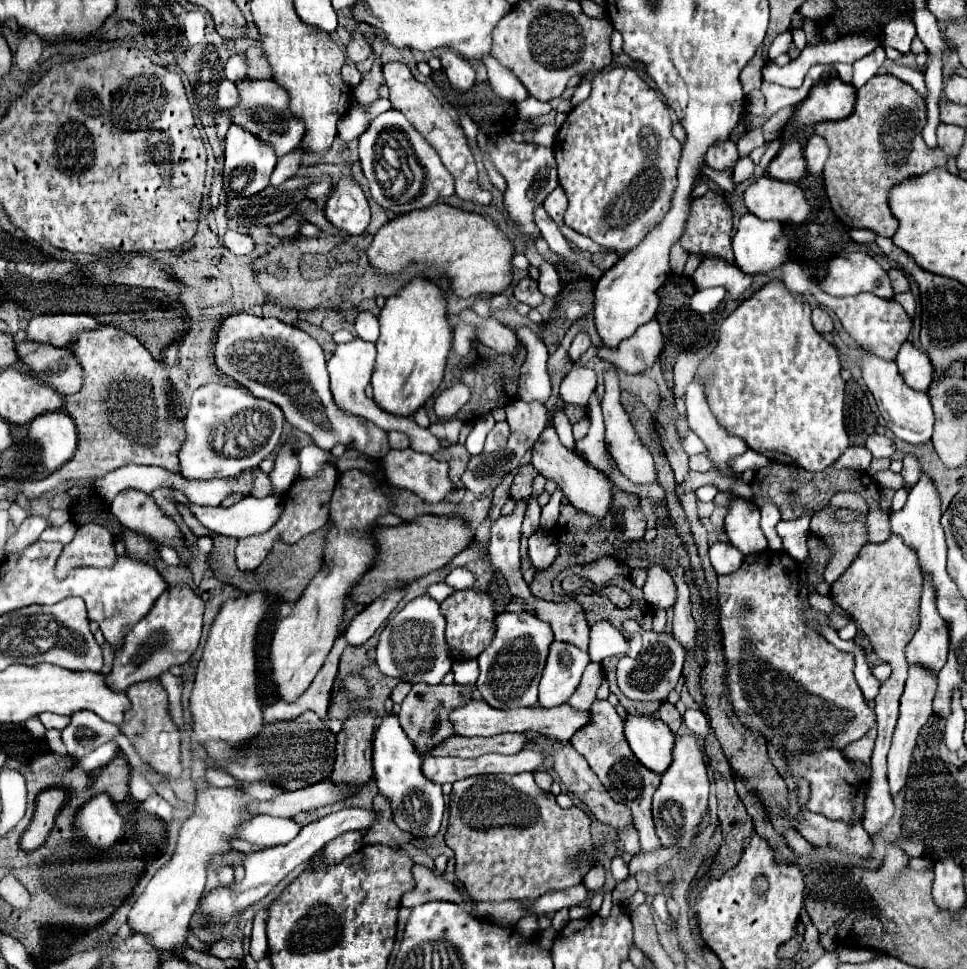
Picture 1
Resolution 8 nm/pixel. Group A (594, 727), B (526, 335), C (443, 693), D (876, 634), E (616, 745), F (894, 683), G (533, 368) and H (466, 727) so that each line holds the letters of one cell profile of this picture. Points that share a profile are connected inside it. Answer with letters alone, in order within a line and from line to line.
A E
B G
C
D F
H

